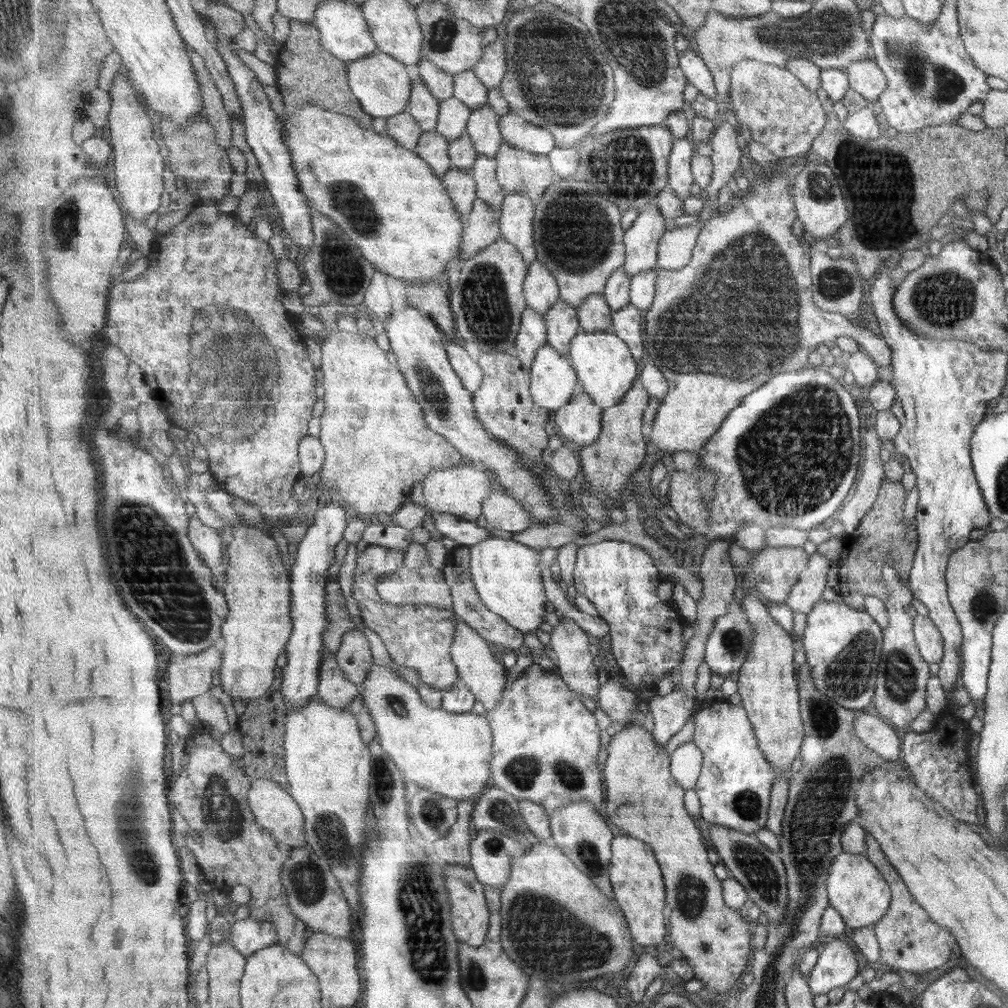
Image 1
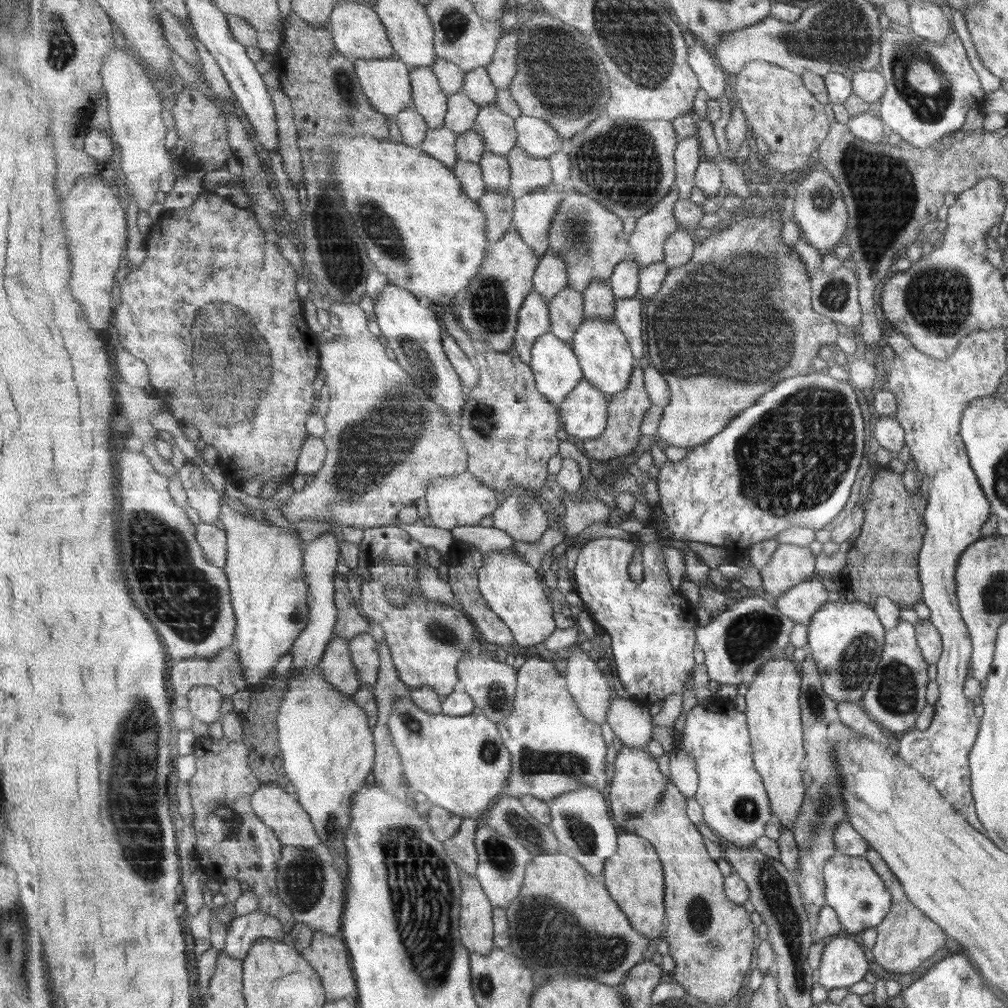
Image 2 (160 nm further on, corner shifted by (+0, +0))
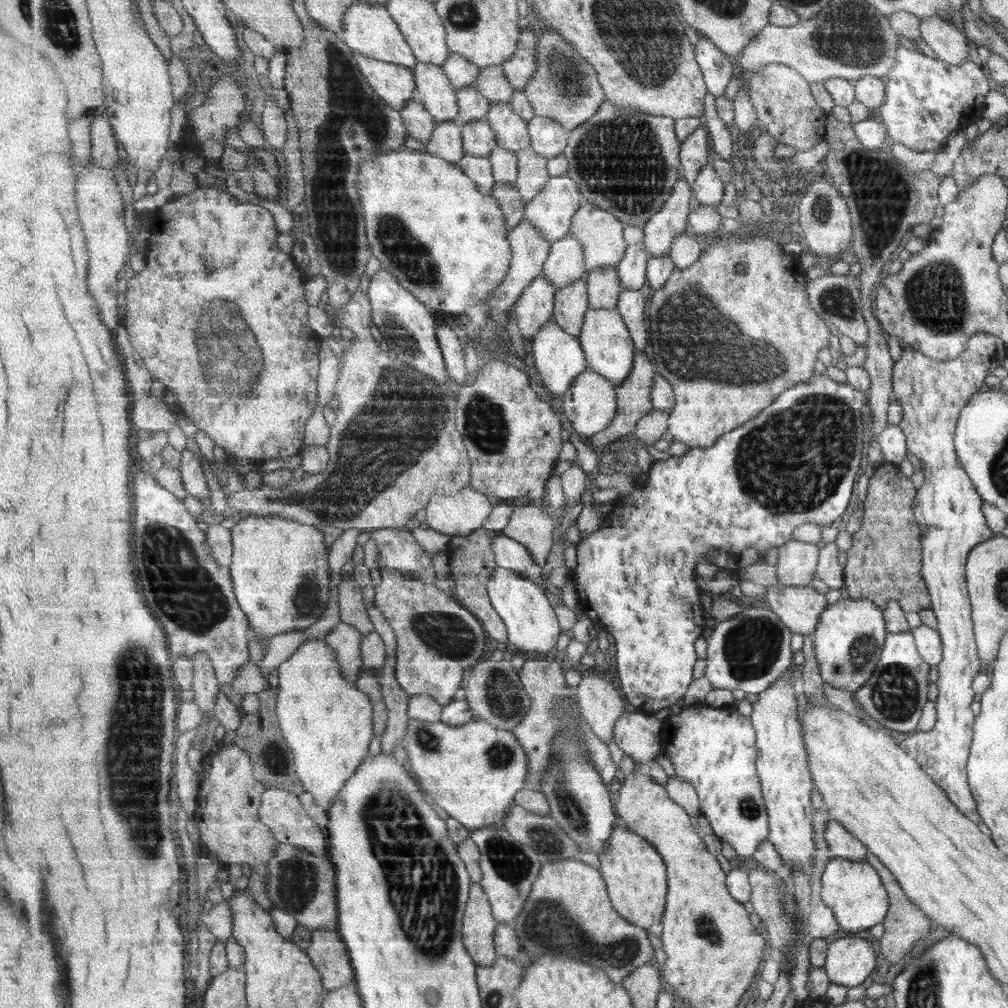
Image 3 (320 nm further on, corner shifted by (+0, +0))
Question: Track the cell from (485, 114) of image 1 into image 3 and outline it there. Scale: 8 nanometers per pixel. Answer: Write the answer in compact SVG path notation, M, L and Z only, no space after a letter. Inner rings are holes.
M493 103L485 118L496 130L499 146L513 152L532 146L529 121L513 112L509 103Z

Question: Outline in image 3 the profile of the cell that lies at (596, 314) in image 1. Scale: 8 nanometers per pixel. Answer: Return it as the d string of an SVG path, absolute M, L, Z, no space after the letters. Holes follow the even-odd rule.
M599 267L586 277L590 308L593 310L617 308L623 289L617 267Z

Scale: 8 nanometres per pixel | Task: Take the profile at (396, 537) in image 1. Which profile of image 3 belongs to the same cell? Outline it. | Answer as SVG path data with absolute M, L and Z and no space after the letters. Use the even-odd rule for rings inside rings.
M407 528L375 529L364 549L365 565L369 568L397 569L425 583L437 580L432 555Z

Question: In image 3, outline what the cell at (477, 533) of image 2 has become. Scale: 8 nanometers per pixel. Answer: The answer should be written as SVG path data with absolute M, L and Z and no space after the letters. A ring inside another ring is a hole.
M500 533L494 536L492 547L499 567L514 570L521 576L529 578L529 581L543 587L543 568L535 562L533 555L526 546Z

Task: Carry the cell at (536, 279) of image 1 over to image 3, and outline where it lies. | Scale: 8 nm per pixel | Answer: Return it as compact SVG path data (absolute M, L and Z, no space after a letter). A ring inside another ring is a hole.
M567 235L551 246L551 253L544 264L543 273L558 289L587 277L585 255L579 241L576 236Z

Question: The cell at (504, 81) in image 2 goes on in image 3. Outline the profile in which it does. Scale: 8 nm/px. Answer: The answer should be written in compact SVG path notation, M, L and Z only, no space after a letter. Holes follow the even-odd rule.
M533 27L523 30L519 35L516 54L501 64L514 90L525 90L538 69L537 34L535 32L537 30Z

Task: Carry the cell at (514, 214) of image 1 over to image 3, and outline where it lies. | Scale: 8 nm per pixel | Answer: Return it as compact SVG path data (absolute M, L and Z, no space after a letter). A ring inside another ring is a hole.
M568 174L560 177L551 176L544 189L527 203L525 219L529 219L541 231L549 244L553 244L570 234L573 217L576 216L584 198L579 185L573 182L573 178Z

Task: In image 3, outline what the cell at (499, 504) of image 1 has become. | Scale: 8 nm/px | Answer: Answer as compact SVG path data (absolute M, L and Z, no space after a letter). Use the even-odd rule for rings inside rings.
M522 499L514 502L511 523L501 532L526 546L535 562L545 566L555 544L553 532L556 525L553 524L549 509L539 502Z

